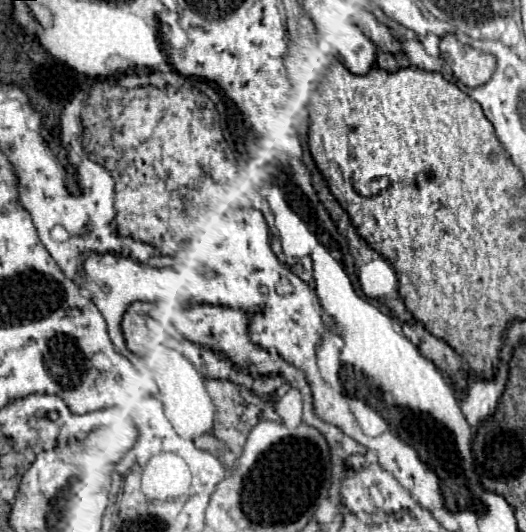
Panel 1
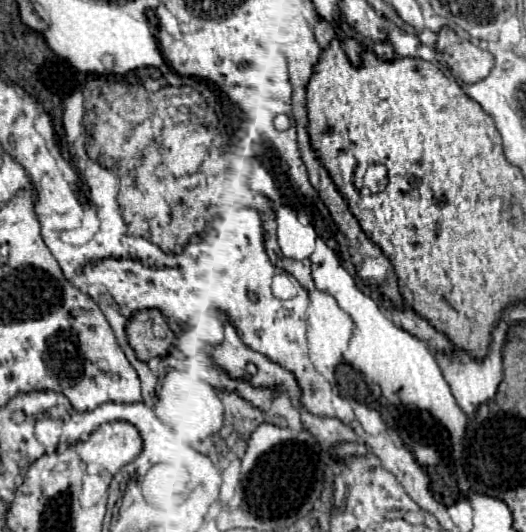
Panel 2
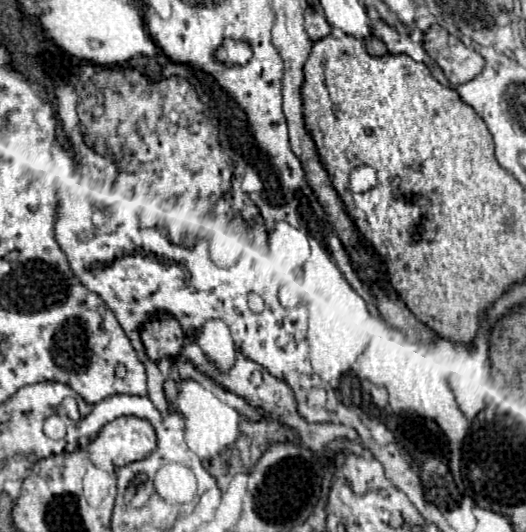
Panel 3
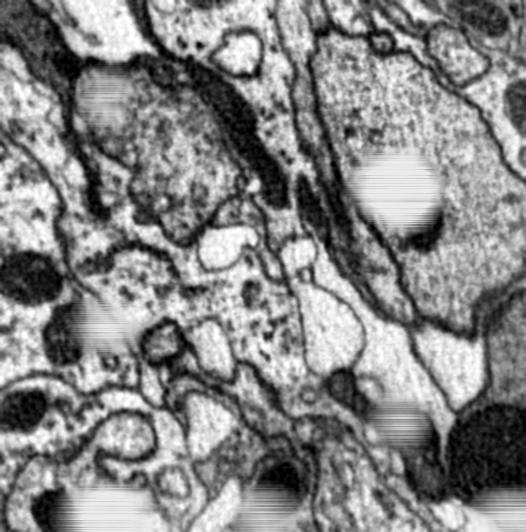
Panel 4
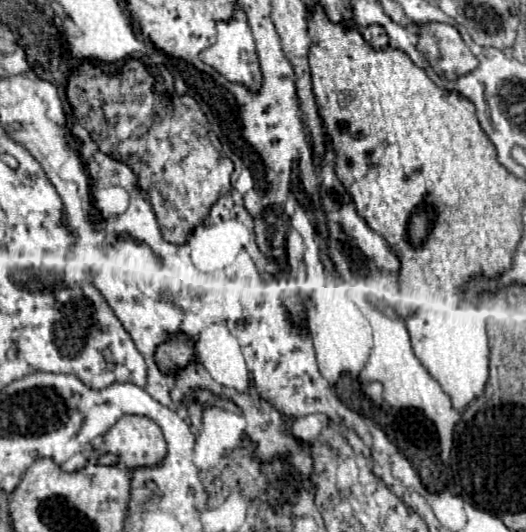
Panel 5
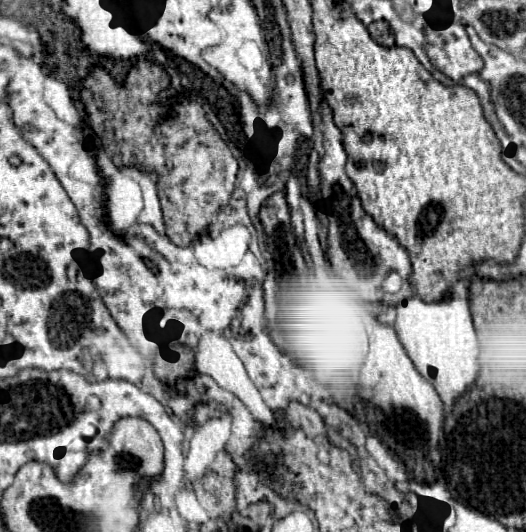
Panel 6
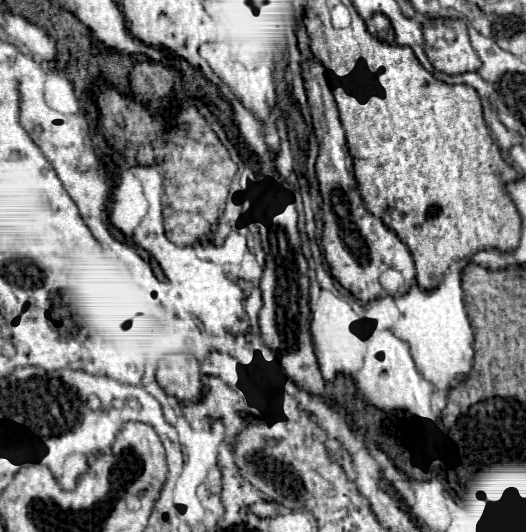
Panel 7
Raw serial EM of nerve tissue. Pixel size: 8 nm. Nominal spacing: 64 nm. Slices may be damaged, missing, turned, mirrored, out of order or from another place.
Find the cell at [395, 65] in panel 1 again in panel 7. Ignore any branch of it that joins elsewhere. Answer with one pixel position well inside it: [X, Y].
[379, 27]

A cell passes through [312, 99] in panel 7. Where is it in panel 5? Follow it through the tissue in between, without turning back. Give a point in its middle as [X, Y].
[358, 252]

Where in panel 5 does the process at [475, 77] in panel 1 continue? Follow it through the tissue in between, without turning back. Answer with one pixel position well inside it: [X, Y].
[442, 46]

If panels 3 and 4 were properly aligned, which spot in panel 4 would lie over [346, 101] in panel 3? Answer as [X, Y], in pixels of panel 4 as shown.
[352, 104]

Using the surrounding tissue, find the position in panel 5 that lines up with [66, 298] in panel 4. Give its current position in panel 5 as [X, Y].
[73, 299]

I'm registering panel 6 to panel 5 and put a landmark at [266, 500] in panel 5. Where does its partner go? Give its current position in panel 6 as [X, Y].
[259, 499]

